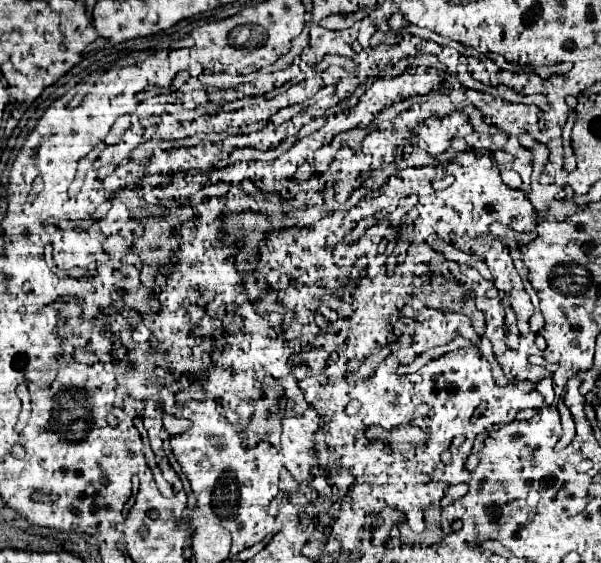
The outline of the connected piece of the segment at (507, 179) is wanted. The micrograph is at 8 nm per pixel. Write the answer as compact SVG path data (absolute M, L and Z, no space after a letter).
M499 152L499 160L496 160L496 162L499 164L503 182L513 189L518 189L521 186L521 178L516 171L505 169L503 165L503 153L504 152Z

